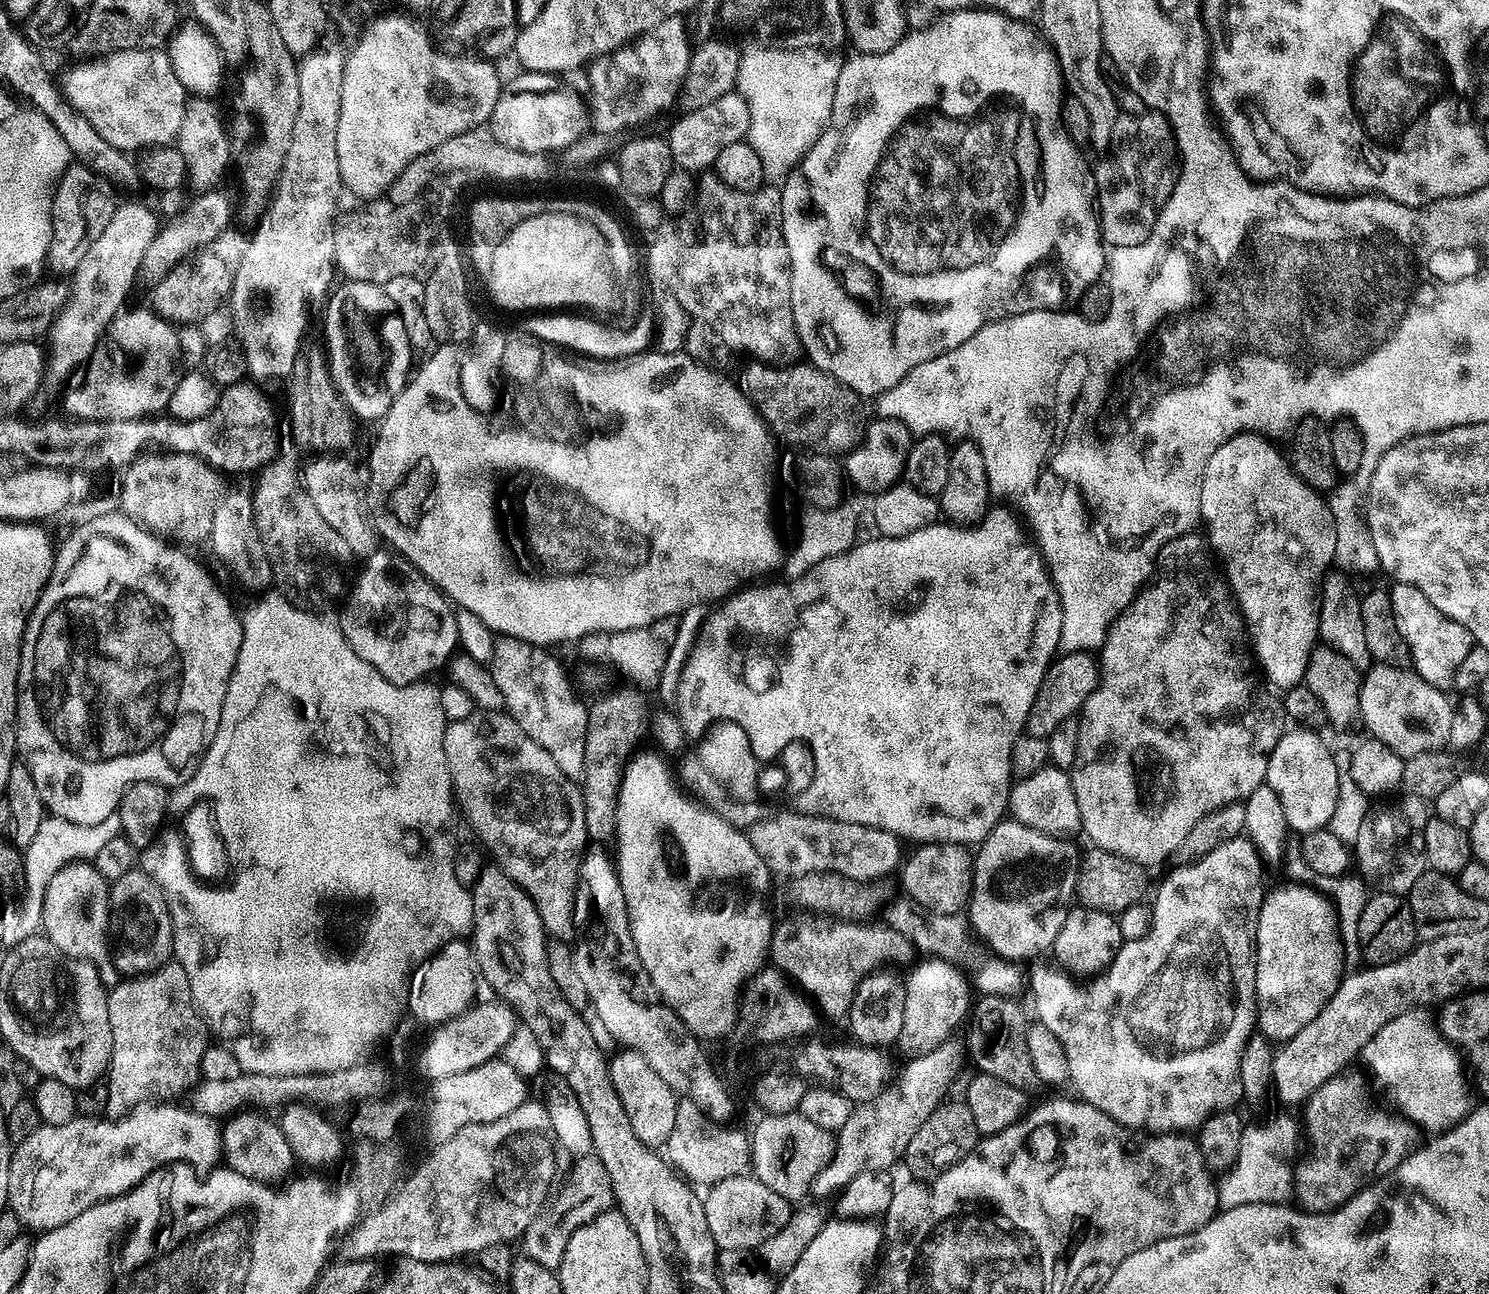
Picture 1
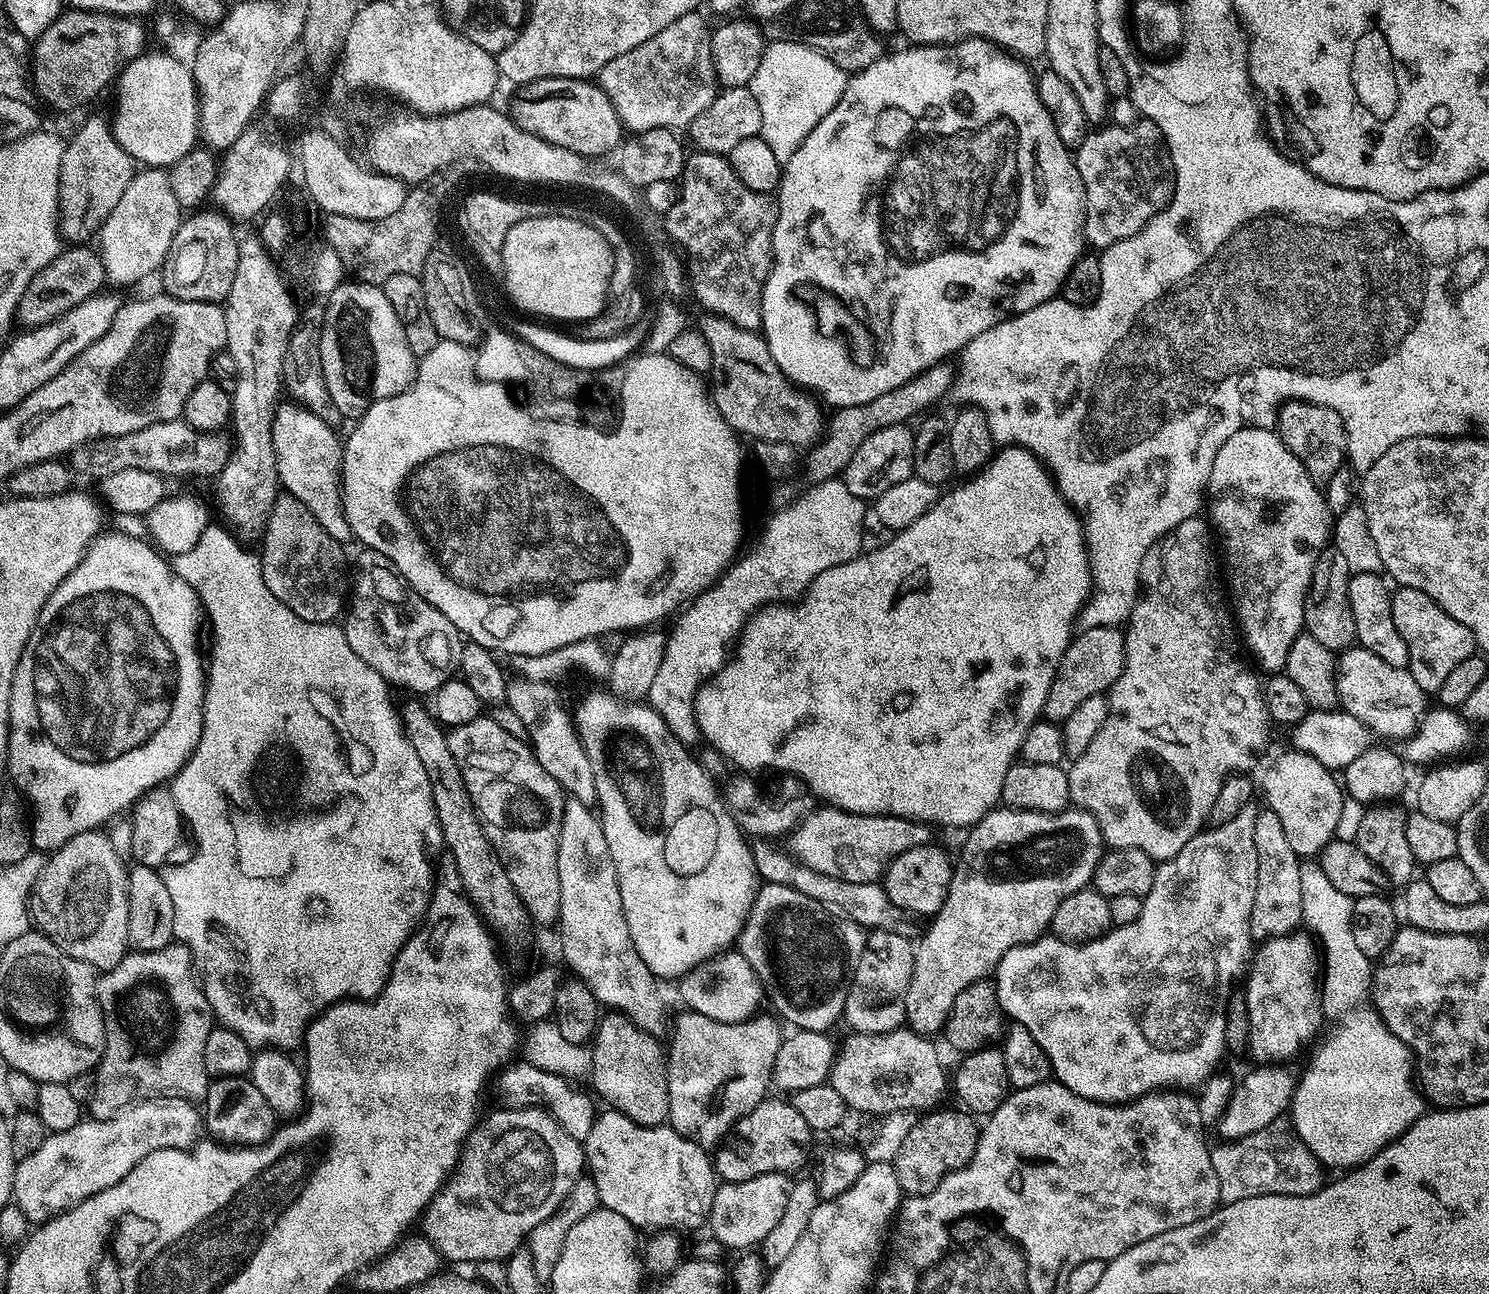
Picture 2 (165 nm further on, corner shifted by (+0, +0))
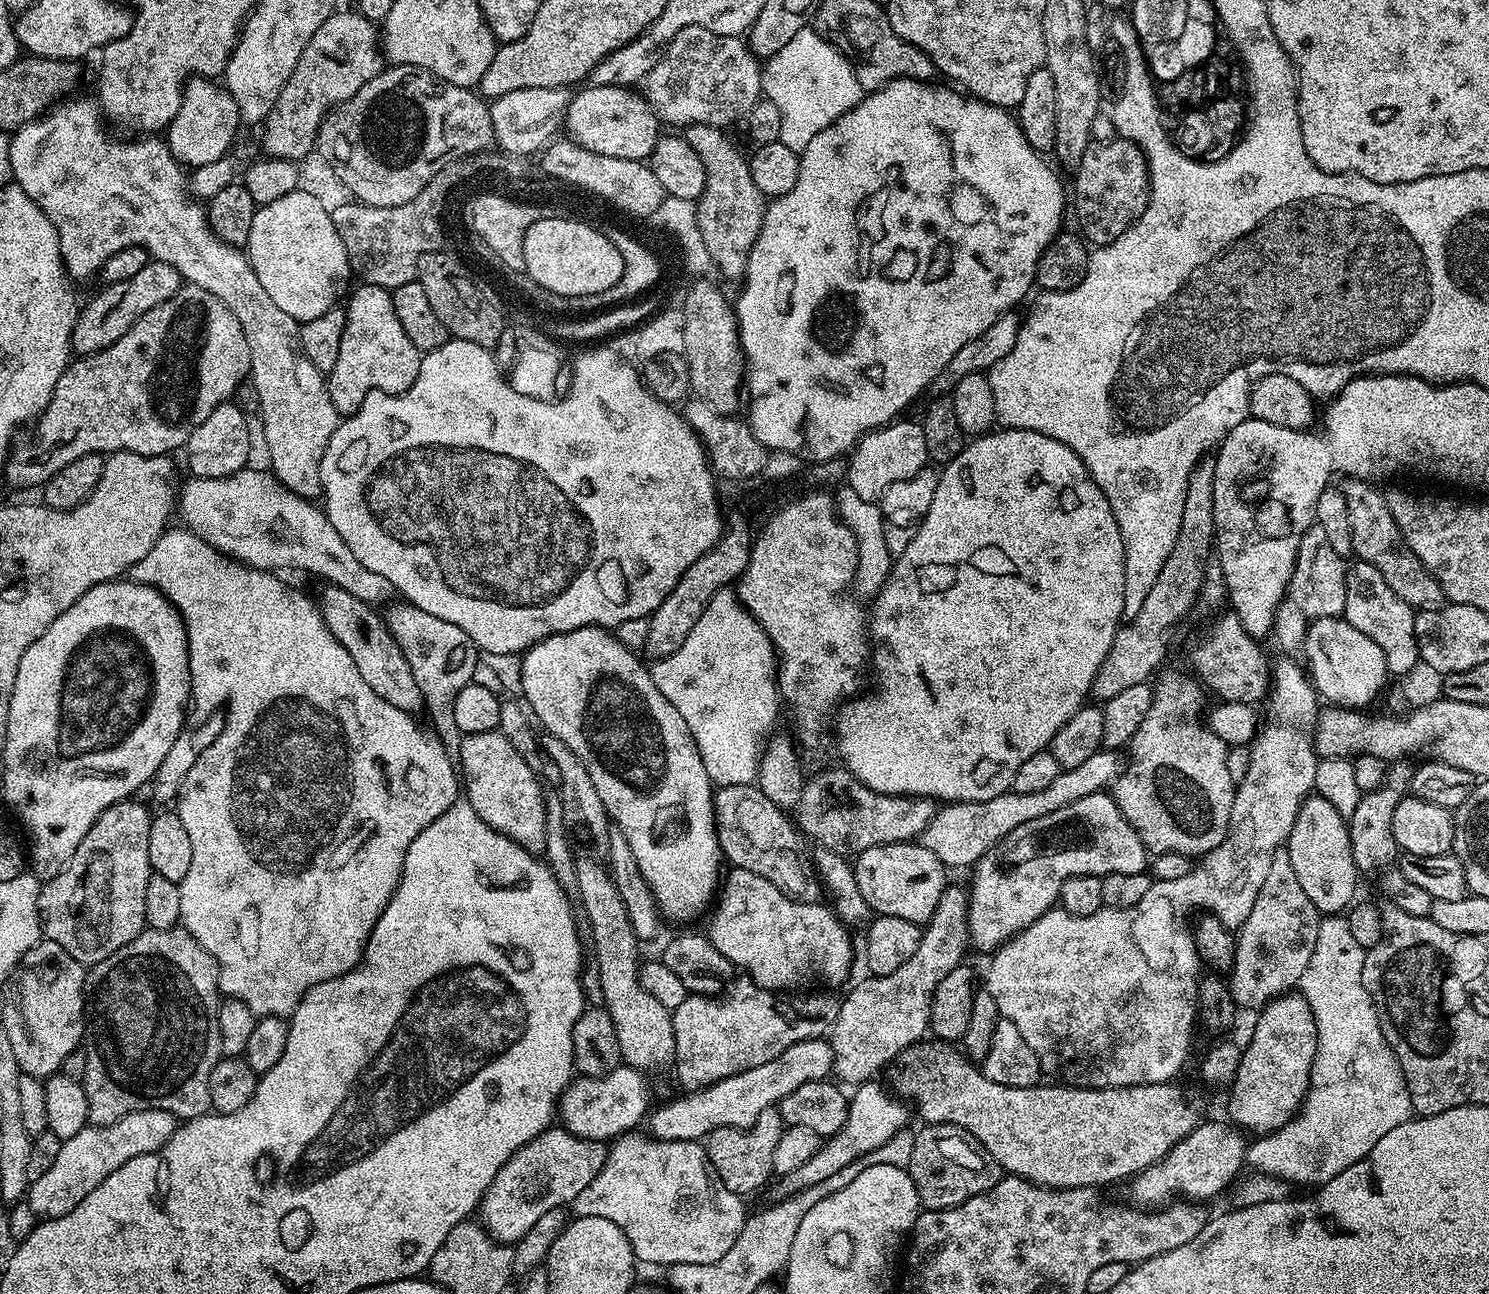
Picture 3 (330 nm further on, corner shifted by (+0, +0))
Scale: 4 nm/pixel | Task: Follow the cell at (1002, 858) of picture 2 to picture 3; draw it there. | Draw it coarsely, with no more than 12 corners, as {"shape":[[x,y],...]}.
{"shape":[[1107,791],[1010,830],[971,869],[968,934],[991,953],[1066,878],[1138,874]]}

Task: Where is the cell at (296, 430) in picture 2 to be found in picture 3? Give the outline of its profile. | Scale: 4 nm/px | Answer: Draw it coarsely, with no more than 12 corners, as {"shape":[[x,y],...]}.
{"shape":[[95,99],[11,133],[11,179],[88,280],[144,248],[250,346],[272,459],[315,501],[342,417],[300,324],[212,233],[167,139]]}

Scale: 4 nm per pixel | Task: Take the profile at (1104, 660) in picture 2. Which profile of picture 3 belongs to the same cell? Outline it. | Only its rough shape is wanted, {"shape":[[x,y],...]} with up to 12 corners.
{"shape":[[1215,459],[1194,466],[1178,542],[1121,623],[1090,696],[1148,684],[1197,603],[1216,539]]}

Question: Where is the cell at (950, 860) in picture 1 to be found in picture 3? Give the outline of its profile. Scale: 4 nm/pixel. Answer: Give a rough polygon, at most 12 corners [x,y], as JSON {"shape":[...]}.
{"shape":[[919,842],[855,857],[876,916],[921,926],[950,883]]}

